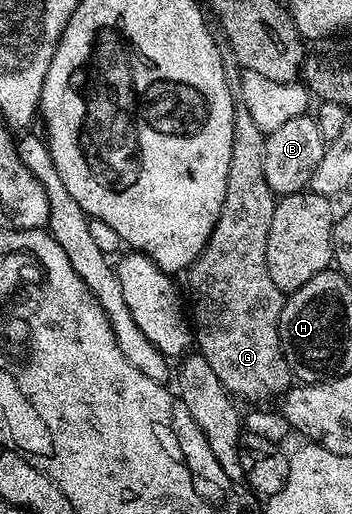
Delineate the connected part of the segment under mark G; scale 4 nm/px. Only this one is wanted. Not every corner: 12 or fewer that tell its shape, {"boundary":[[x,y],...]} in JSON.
{"boundary":[[242,102],[185,272],[198,355],[240,401],[293,387],[265,258],[277,199]]}

